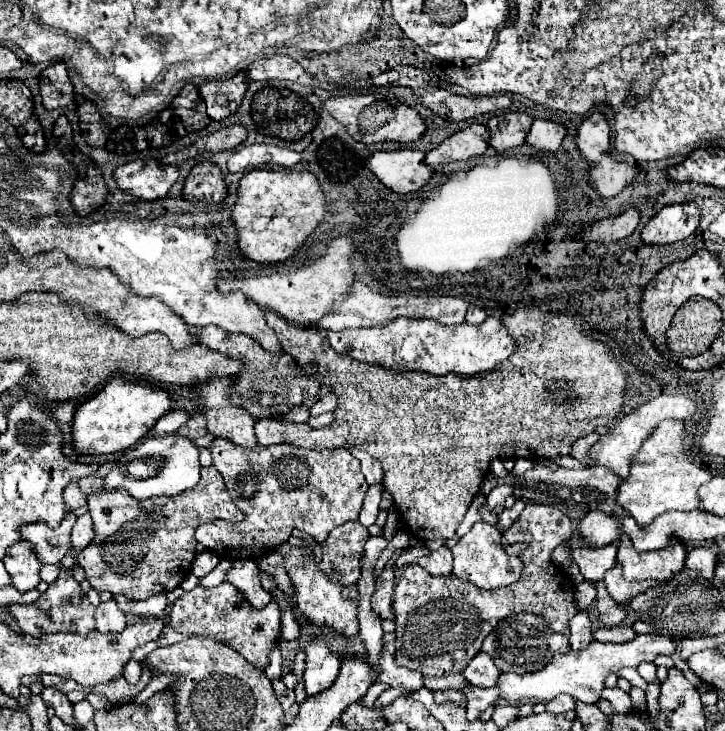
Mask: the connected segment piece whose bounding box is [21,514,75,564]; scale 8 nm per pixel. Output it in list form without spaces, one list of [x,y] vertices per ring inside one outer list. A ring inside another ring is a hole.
[[[69,514],[67,518],[63,518],[57,530],[51,530],[45,522],[37,522],[37,524],[23,526],[21,536],[35,548],[35,552],[41,556],[45,564],[57,564],[63,560],[67,552],[73,550],[71,544],[73,524],[75,524],[75,516]]]

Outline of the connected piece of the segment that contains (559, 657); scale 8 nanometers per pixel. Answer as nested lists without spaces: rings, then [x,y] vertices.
[[[643,634],[635,636],[631,642],[623,644],[609,644],[609,642],[591,642],[583,650],[569,650],[567,654],[555,654],[555,658],[543,666],[543,670],[537,672],[527,672],[527,674],[515,674],[515,672],[503,672],[497,680],[499,688],[499,698],[507,702],[523,702],[523,700],[537,700],[537,702],[547,702],[553,700],[559,694],[569,694],[585,704],[597,704],[601,690],[605,688],[605,678],[611,672],[619,672],[621,668],[637,668],[641,662],[653,662],[657,656],[665,654],[671,656],[675,652],[675,644],[667,636],[657,636],[657,634]]]

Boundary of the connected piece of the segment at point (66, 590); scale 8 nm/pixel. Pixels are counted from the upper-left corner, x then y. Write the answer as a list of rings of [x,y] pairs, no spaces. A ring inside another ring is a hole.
[[[63,572],[45,594],[39,596],[33,604],[13,604],[9,606],[9,612],[15,616],[15,620],[21,626],[21,632],[31,634],[35,638],[51,634],[51,632],[79,632],[89,634],[95,628],[95,606],[87,600],[87,594],[81,590],[79,582],[75,582],[73,572]]]

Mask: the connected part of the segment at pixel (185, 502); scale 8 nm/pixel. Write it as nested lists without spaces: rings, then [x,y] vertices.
[[[215,466],[201,468],[201,480],[195,488],[173,498],[133,500],[125,490],[99,490],[89,496],[89,514],[95,526],[95,538],[77,554],[77,564],[85,570],[89,584],[103,592],[123,594],[133,600],[145,600],[177,588],[191,572],[195,558],[195,530],[209,520],[239,522],[245,514],[227,494],[223,476]]]

